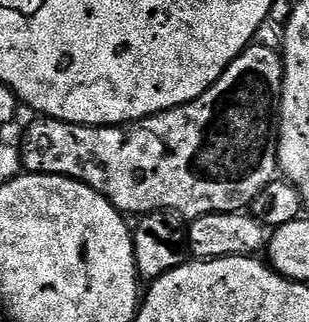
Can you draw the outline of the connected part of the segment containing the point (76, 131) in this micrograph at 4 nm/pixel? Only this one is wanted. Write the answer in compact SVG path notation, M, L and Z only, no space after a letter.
M249 45L236 60L219 76L219 80L207 92L203 92L195 100L182 106L165 110L162 114L152 114L149 118L142 118L139 124L124 126L80 126L70 122L61 122L57 118L39 120L33 127L26 129L25 139L19 142L22 167L31 174L58 174L67 180L87 184L95 192L102 194L116 210L126 216L144 216L154 214L156 210L174 210L186 220L194 220L211 213L238 213L252 207L255 196L263 192L278 177L277 164L277 136L279 133L279 107L281 105L281 89L285 83L285 64L282 55L277 50Z

